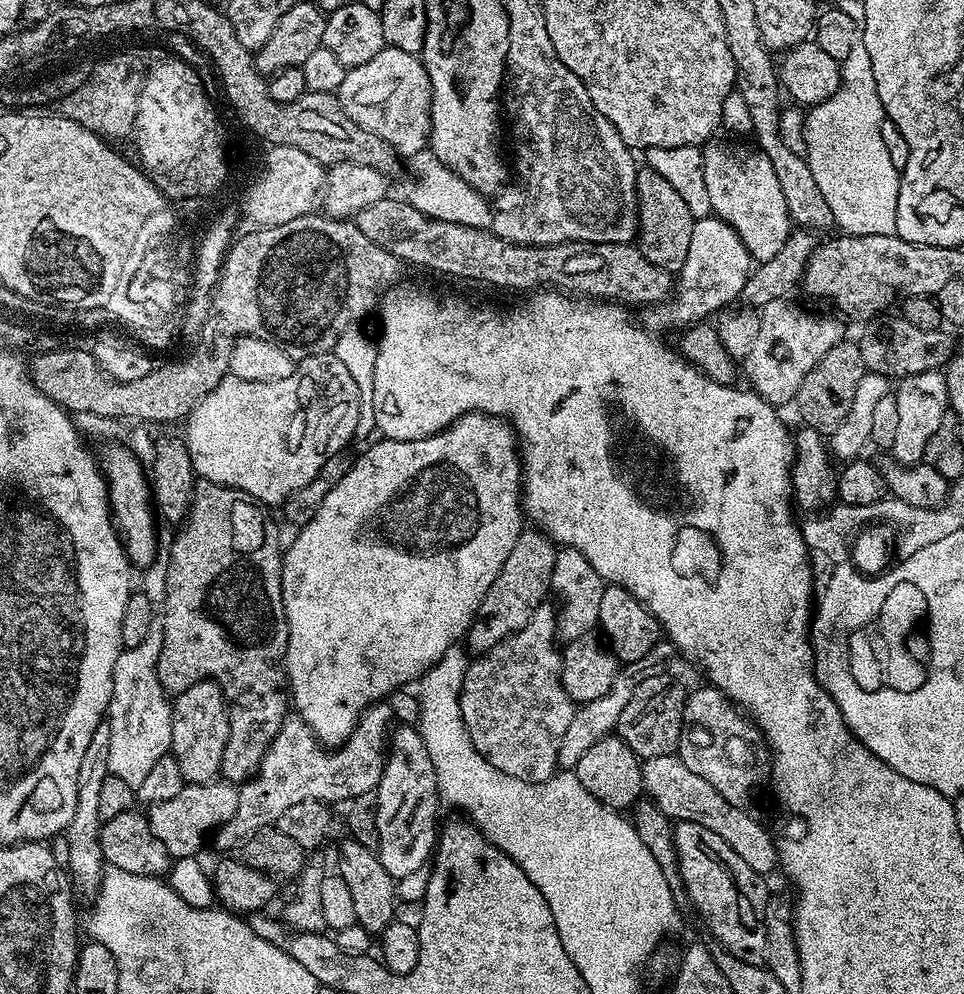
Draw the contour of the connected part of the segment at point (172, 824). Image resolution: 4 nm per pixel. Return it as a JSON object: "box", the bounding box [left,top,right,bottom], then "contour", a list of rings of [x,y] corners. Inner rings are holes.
{"box":[146,779,240,860],"contour":[[[223,779],[211,780],[209,784],[188,784],[174,798],[151,805],[146,815],[154,834],[166,846],[169,857],[184,860],[196,856],[204,844],[204,835],[215,833],[216,829],[236,815],[240,790],[237,785]]]}

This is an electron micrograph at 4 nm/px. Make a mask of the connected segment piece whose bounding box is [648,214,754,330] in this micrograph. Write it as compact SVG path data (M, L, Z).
M715 214L705 220L695 221L690 234L690 250L686 250L686 262L678 274L678 283L669 299L649 311L652 312L648 316L649 326L680 330L693 322L711 317L714 310L727 305L724 303L728 296L736 298L741 295L753 268L751 254L731 225Z

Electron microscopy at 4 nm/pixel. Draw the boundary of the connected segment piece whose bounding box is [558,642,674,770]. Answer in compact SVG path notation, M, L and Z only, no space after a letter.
M661 642L654 646L654 650L650 650L650 654L646 654L646 658L638 658L638 662L630 662L623 665L617 671L614 683L610 685L610 690L606 690L606 694L602 694L601 698L596 698L592 702L581 704L577 707L574 718L570 720L569 729L562 736L562 742L559 748L558 766L566 770L575 769L580 758L586 754L590 747L594 746L604 736L615 731L618 718L621 717L622 711L630 702L630 694L634 694L634 690L638 686L638 682L642 682L646 678L657 675L661 671L660 668L668 659L674 656L674 649L671 643Z

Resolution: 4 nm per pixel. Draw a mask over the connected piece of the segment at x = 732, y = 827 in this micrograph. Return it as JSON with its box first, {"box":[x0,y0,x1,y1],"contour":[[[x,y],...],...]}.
{"box":[642,754,778,874],"contour":[[[673,754],[643,761],[642,778],[647,799],[656,804],[658,810],[662,810],[662,814],[666,814],[669,820],[698,822],[698,826],[714,830],[714,834],[718,834],[718,838],[722,838],[722,842],[726,842],[726,846],[730,846],[730,850],[734,850],[738,858],[746,861],[750,870],[768,874],[772,867],[777,867],[778,848],[775,843],[772,845],[767,830],[754,817],[747,816],[749,813],[745,809],[730,806],[730,802],[726,802],[726,798],[722,798],[722,794],[718,794],[718,790],[714,790],[710,782],[698,778],[698,774],[691,772],[679,756]]]}

